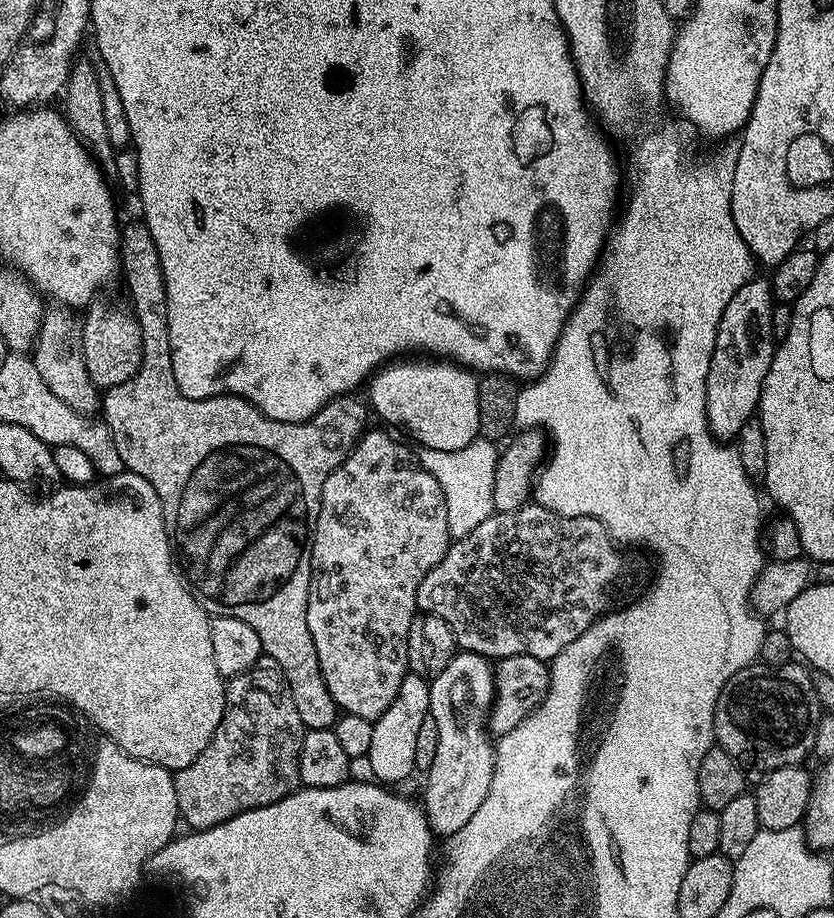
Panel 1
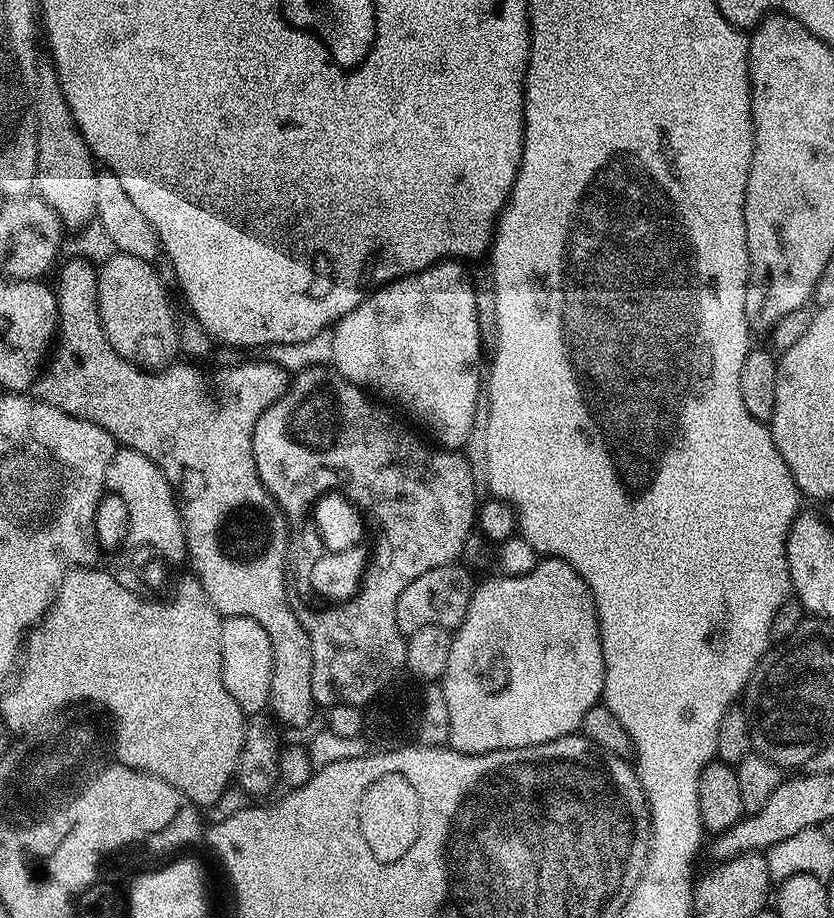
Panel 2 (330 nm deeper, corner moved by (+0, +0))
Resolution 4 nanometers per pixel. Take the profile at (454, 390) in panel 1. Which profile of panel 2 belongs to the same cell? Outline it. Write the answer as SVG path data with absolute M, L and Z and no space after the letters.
M449 258L443 262L437 262L421 272L403 276L401 280L391 280L389 284L384 284L376 291L369 292L368 297L357 308L350 310L350 314L346 314L341 320L337 320L331 329L333 356L330 364L334 371L356 387L364 389L365 393L371 394L381 401L392 400L400 404L418 423L428 430L429 434L435 439L433 441L446 450L458 450L467 443L474 420L474 412L476 412L477 398L482 391L482 368L480 372L482 341L478 330L478 310L474 306L476 289L473 277L464 268L467 267L463 263Z

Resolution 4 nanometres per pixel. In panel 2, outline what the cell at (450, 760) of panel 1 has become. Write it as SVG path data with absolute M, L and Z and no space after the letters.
M544 558L537 563L530 574L521 576L505 576L496 574L493 580L484 580L475 585L470 598L470 606L466 610L466 618L455 629L450 646L450 662L446 662L446 674L443 681L446 694L446 707L450 713L450 738L448 744L456 751L473 756L487 752L501 752L515 748L529 748L546 742L554 742L563 736L571 736L579 729L586 718L586 710L601 703L604 695L604 655L600 641L600 627L596 617L596 603L582 578L565 560Z

